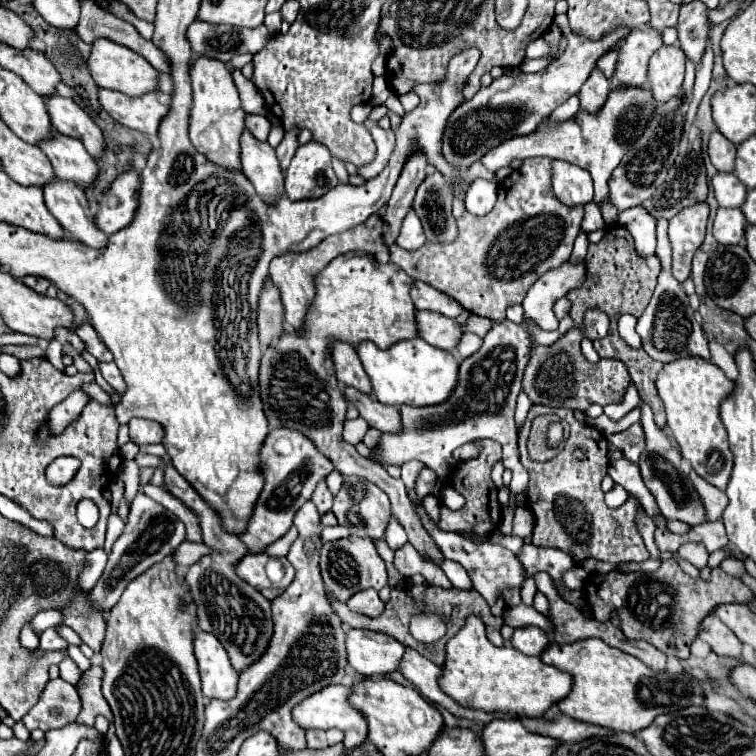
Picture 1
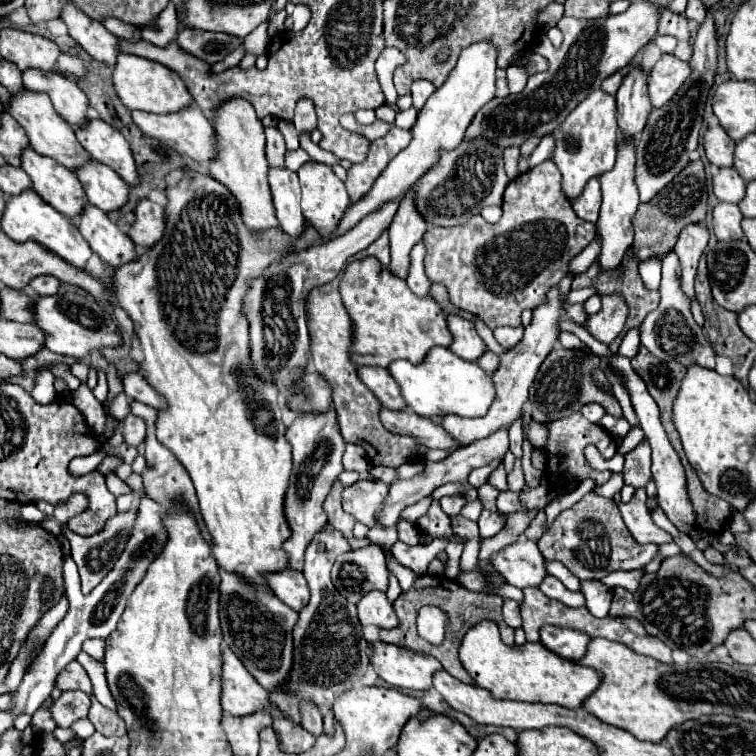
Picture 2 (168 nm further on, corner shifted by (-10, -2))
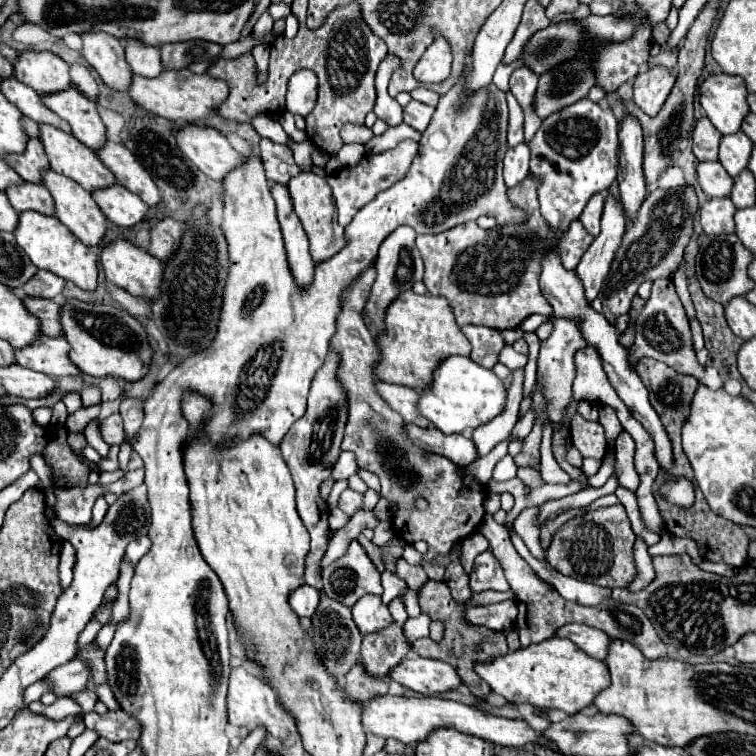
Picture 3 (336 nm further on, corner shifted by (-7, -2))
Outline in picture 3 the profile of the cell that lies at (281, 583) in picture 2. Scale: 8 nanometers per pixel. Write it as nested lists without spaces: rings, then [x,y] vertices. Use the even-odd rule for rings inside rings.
[[[303,585],[291,593],[289,605],[299,617],[311,617],[315,615],[315,607],[319,605],[319,599],[321,599],[321,593],[317,589]]]

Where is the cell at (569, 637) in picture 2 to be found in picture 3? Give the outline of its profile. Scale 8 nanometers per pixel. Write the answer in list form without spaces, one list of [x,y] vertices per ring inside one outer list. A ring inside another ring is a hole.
[[[565,625],[557,631],[557,637],[565,637],[573,641],[579,649],[595,659],[605,659],[609,651],[609,643],[613,641],[605,631],[599,631],[589,625]]]

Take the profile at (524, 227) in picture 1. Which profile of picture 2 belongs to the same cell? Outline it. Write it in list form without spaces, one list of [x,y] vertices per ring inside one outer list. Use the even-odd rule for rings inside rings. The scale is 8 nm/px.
[[[540,163],[538,167],[532,167],[510,181],[504,191],[504,213],[498,223],[486,223],[482,215],[474,215],[464,225],[432,227],[426,231],[426,275],[432,283],[440,283],[448,289],[450,303],[454,307],[478,315],[490,329],[500,325],[520,327],[520,313],[524,309],[538,307],[544,301],[546,291],[562,281],[562,277],[568,273],[570,261],[594,239],[596,225],[580,219],[572,205],[562,199],[560,179],[562,175],[558,175],[558,167],[554,167],[554,163]]]

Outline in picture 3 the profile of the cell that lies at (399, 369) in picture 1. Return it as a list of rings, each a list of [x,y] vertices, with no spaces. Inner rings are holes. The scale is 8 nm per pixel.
[[[449,357],[437,367],[433,385],[421,393],[419,413],[443,433],[463,433],[501,415],[505,401],[507,387],[493,371],[475,365],[469,357]]]

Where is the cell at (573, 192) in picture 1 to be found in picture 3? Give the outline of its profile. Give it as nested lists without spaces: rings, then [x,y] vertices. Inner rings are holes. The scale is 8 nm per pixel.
[[[593,195],[591,201],[587,203],[587,207],[583,209],[581,217],[579,217],[579,221],[583,223],[583,227],[593,237],[599,235],[599,221],[601,221],[601,215],[603,215],[603,203],[605,203],[605,195]]]

